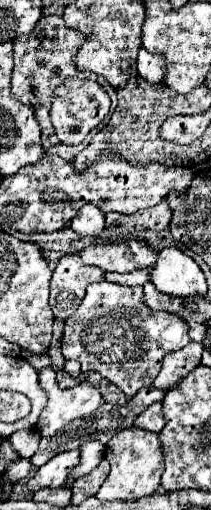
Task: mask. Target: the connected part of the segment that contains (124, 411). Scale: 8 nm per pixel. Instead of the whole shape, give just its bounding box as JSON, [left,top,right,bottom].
[31,389,165,467]

